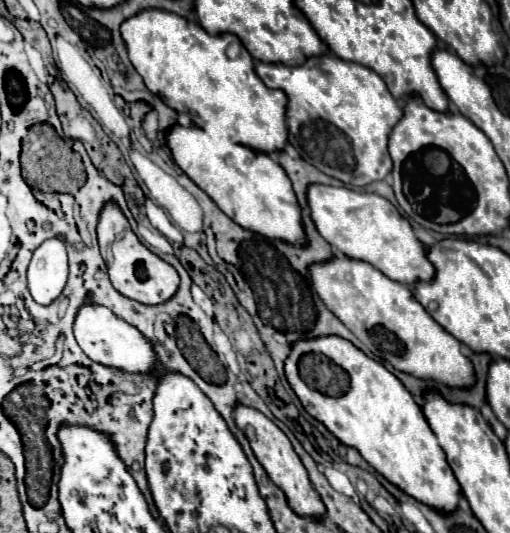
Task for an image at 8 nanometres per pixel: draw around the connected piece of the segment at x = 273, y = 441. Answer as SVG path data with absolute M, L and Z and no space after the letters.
M234 405L234 421L244 431L244 435L248 437L248 443L250 443L256 459L260 461L260 465L266 469L268 477L286 493L288 505L298 515L320 517L326 511L324 503L322 503L320 495L314 491L314 487L312 487L312 483L308 479L308 473L306 473L300 457L292 449L290 439L268 417L264 417L260 411L256 411L252 407L246 407L246 405Z

